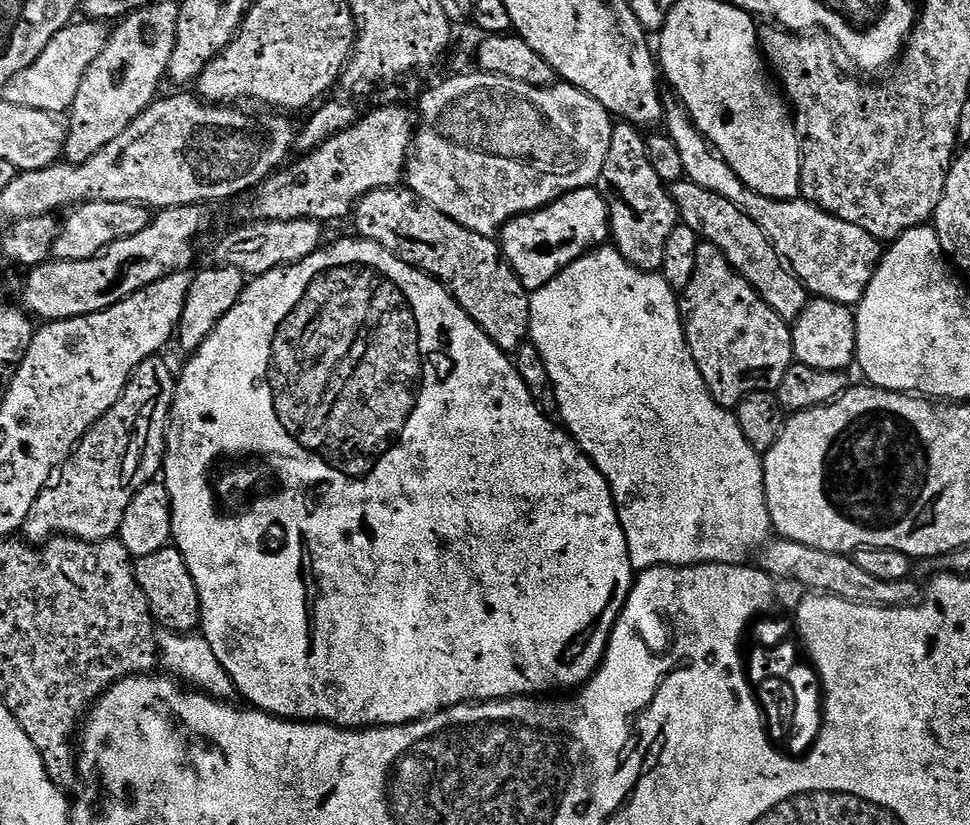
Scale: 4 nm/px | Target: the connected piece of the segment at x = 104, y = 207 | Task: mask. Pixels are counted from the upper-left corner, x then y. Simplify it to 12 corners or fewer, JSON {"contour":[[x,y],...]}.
{"contour":[[89,200],[63,217],[57,260],[94,258],[146,230],[147,204]]}

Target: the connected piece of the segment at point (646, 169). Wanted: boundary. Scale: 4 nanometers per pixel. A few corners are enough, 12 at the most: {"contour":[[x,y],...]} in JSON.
{"contour":[[612,129],[600,180],[611,243],[659,273],[681,223],[644,136]]}

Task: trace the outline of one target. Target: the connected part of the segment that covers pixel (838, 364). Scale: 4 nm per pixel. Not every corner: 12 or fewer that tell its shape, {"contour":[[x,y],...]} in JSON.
{"contour":[[813,299],[791,325],[795,363],[851,369],[856,313]]}

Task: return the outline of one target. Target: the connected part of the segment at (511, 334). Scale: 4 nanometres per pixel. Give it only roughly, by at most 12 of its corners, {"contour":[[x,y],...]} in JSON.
{"contour":[[407,186],[356,202],[357,233],[452,295],[502,351],[532,297],[501,245]]}

